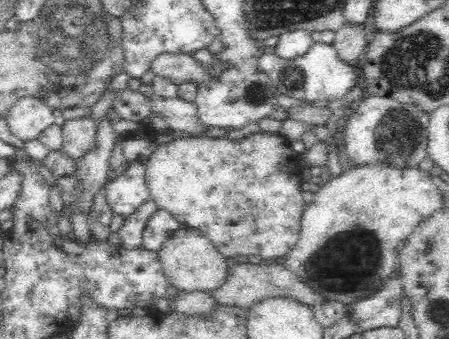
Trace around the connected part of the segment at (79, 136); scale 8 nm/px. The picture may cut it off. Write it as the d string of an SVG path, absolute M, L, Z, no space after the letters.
M91 115L66 120L61 126L60 153L74 162L82 159L94 147L97 126Z

